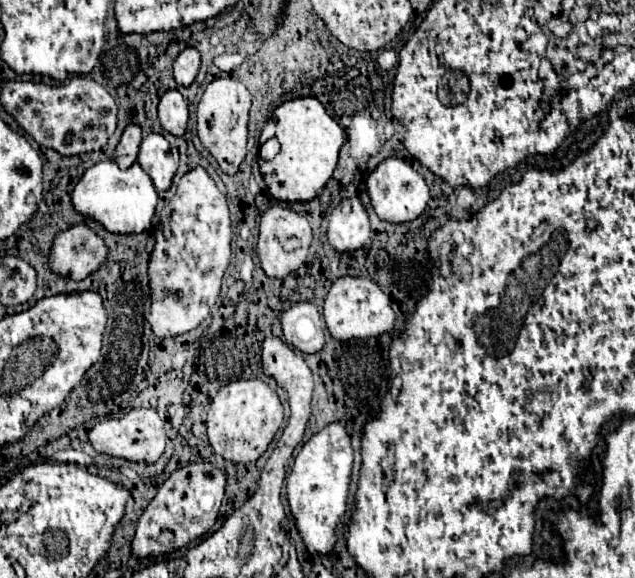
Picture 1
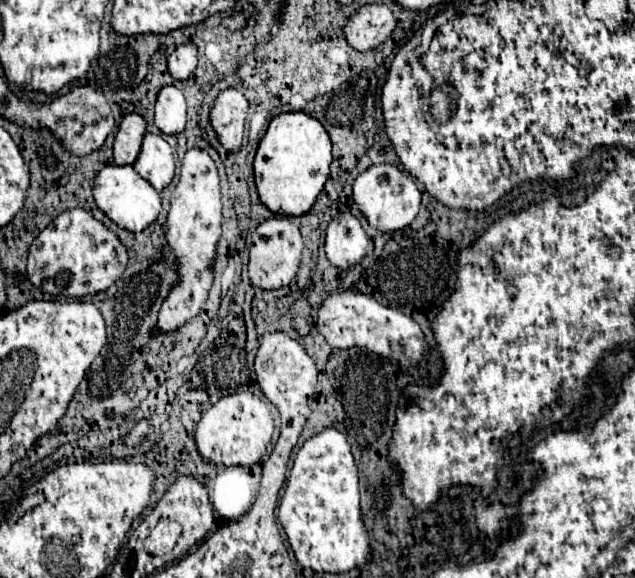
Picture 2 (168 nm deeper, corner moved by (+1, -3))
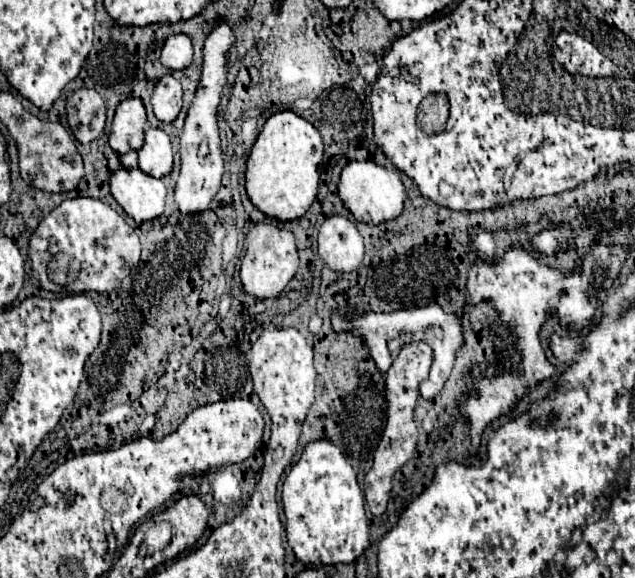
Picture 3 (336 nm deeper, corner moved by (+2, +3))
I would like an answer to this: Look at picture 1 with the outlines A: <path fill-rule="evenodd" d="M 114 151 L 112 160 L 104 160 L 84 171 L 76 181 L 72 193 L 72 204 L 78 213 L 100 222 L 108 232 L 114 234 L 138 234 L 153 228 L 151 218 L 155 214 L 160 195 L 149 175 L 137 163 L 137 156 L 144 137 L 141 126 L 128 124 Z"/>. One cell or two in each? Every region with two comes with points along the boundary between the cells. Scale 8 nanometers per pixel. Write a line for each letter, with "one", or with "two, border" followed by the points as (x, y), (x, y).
A: two, border (113, 158), (122, 168), (129, 167), (135, 162)

